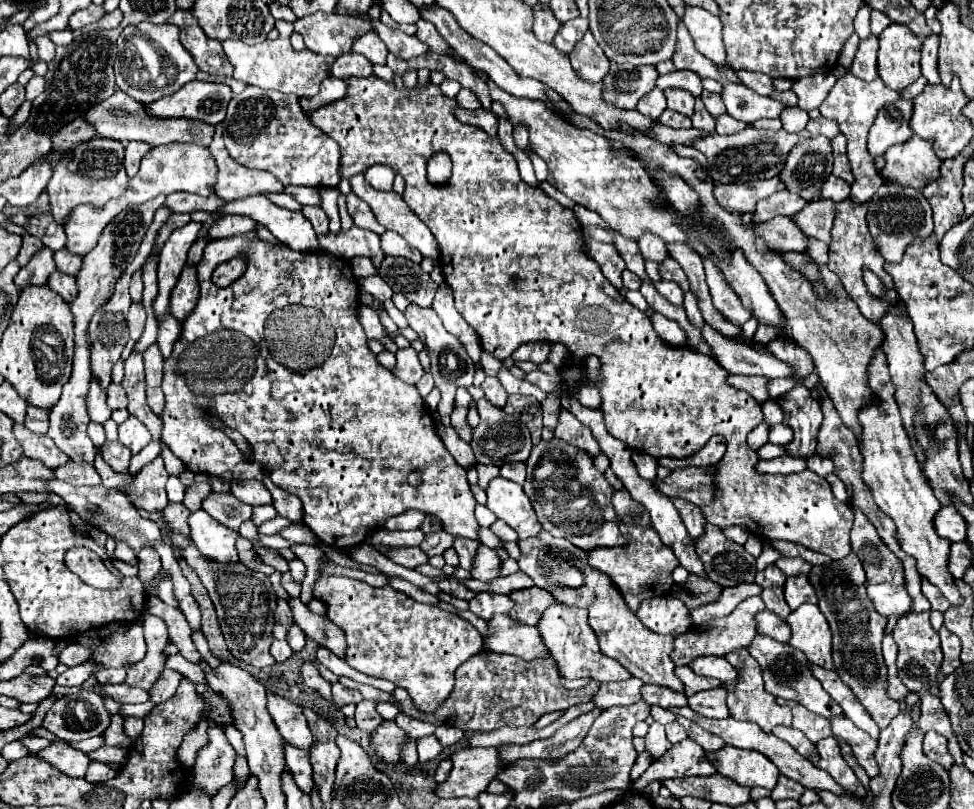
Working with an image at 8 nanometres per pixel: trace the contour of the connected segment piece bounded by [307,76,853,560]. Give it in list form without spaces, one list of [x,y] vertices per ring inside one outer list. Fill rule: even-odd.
[[[371,76],[371,78],[355,78],[355,80],[345,80],[347,82],[347,96],[343,100],[337,100],[329,106],[323,106],[319,110],[313,110],[313,112],[307,112],[307,116],[311,116],[313,124],[317,128],[321,128],[329,138],[333,138],[337,144],[339,144],[339,150],[341,150],[341,164],[339,164],[339,172],[341,176],[349,178],[349,176],[355,176],[355,174],[361,174],[365,172],[369,166],[373,164],[385,164],[389,166],[393,172],[399,172],[403,178],[405,178],[405,192],[403,192],[403,200],[407,202],[407,206],[421,218],[421,222],[425,222],[429,226],[429,230],[433,232],[437,244],[439,244],[439,266],[443,268],[443,276],[445,276],[445,282],[451,286],[453,290],[453,296],[455,296],[455,308],[459,310],[459,314],[467,320],[467,324],[479,334],[481,338],[481,346],[491,352],[495,358],[499,360],[505,360],[509,358],[521,344],[525,344],[527,340],[545,340],[545,342],[561,342],[563,346],[567,346],[567,350],[571,352],[573,356],[573,364],[565,366],[561,370],[561,378],[563,378],[563,384],[567,388],[573,388],[573,386],[581,386],[581,384],[587,384],[587,386],[597,386],[599,392],[601,392],[601,412],[603,412],[603,418],[605,418],[605,426],[607,426],[607,432],[625,442],[629,448],[633,450],[639,450],[639,452],[647,452],[655,458],[661,458],[661,456],[669,456],[669,458],[689,458],[693,456],[697,450],[701,450],[707,442],[707,438],[711,438],[713,434],[723,434],[727,438],[727,452],[725,452],[725,458],[721,458],[721,464],[717,464],[717,474],[715,474],[715,500],[713,504],[709,506],[701,506],[701,512],[705,516],[705,520],[721,530],[729,528],[729,526],[743,526],[747,528],[749,532],[753,532],[757,538],[761,540],[789,540],[789,542],[795,542],[795,544],[801,544],[809,550],[815,550],[815,552],[821,552],[821,554],[827,554],[831,556],[831,560],[841,560],[845,556],[851,554],[851,544],[849,544],[849,532],[851,532],[851,526],[853,526],[853,512],[849,508],[849,504],[845,502],[839,502],[833,492],[831,492],[831,486],[825,478],[821,476],[815,476],[815,472],[811,470],[803,470],[803,472],[797,472],[797,474],[777,474],[777,476],[767,476],[767,474],[761,474],[755,470],[755,464],[759,462],[759,454],[755,450],[749,448],[747,444],[747,434],[759,426],[763,422],[763,412],[761,412],[761,404],[747,392],[743,390],[735,390],[731,386],[727,386],[727,370],[721,368],[711,356],[705,356],[701,352],[695,352],[687,346],[671,346],[667,342],[663,342],[653,326],[651,326],[651,320],[645,312],[637,310],[635,306],[631,306],[625,296],[615,290],[615,286],[611,286],[611,282],[603,276],[601,268],[585,256],[583,252],[583,232],[581,232],[581,224],[575,220],[573,216],[573,210],[561,206],[559,202],[551,200],[541,188],[537,186],[529,186],[521,180],[519,176],[519,168],[517,168],[517,162],[515,158],[503,150],[501,142],[495,138],[495,136],[487,136],[483,130],[479,128],[473,128],[469,124],[461,124],[459,120],[455,120],[453,116],[453,110],[457,108],[457,102],[455,98],[447,98],[441,94],[439,86],[435,84],[427,84],[427,86],[415,86],[415,88],[399,88],[395,84],[389,84],[389,82],[383,82],[379,80],[377,76]],[[445,150],[449,156],[451,156],[451,162],[453,162],[453,174],[449,178],[447,184],[441,184],[441,186],[435,186],[431,182],[427,182],[427,172],[425,172],[425,162],[429,160],[429,154],[435,154],[435,152],[441,152]],[[587,356],[597,356],[599,362],[601,362],[601,374],[599,374],[599,380],[597,382],[589,382],[585,378],[585,358]]]

